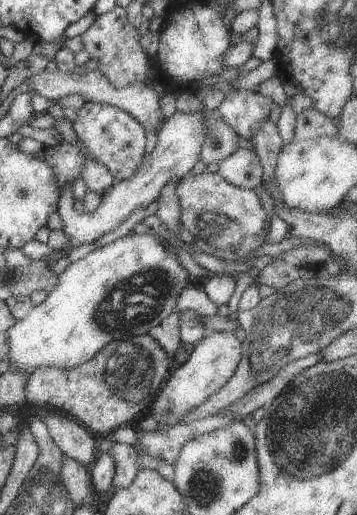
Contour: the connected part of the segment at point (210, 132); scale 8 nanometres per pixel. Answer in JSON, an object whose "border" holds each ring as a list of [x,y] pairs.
{"border":[[[208,104],[202,109],[207,127],[201,160],[207,166],[209,163],[224,161],[237,147],[237,133],[226,123],[226,120],[218,115],[218,111]]]}

